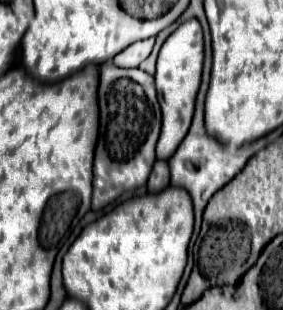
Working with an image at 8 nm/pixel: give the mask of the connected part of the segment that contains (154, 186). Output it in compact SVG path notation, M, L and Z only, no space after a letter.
M155 161L153 171L149 175L147 189L149 193L159 193L161 189L165 189L165 185L169 185L169 165L167 161Z

